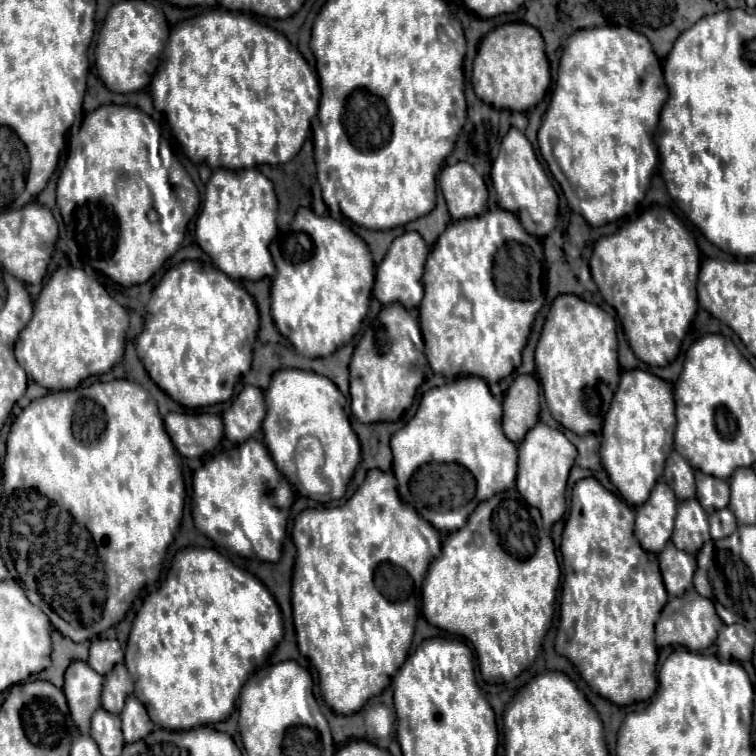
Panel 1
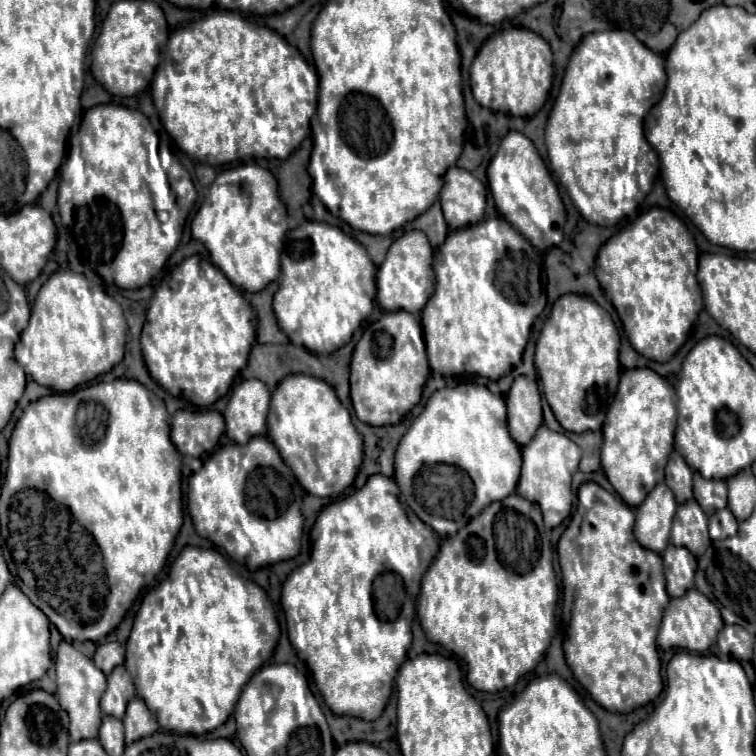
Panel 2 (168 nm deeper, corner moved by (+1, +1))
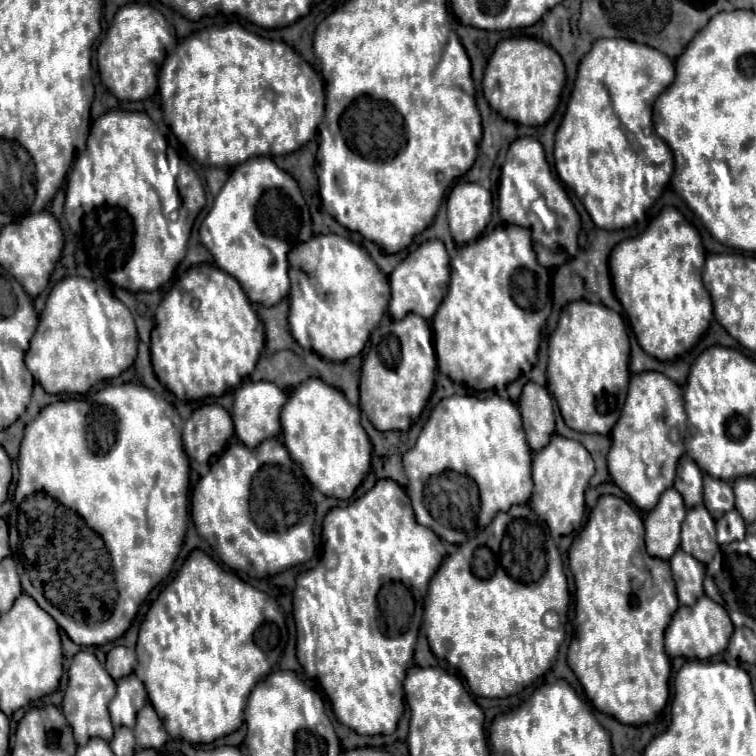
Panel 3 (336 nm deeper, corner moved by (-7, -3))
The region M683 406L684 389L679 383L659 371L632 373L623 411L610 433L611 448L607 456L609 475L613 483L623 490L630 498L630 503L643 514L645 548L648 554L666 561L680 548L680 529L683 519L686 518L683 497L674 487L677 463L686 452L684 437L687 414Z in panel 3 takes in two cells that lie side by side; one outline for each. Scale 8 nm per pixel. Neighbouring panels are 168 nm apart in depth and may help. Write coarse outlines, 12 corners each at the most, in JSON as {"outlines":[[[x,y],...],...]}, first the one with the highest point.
{"outlines":[[[632,373],[610,478],[642,514],[685,455],[684,389]],[[667,488],[643,514],[648,554],[669,561],[680,548],[683,497]]]}

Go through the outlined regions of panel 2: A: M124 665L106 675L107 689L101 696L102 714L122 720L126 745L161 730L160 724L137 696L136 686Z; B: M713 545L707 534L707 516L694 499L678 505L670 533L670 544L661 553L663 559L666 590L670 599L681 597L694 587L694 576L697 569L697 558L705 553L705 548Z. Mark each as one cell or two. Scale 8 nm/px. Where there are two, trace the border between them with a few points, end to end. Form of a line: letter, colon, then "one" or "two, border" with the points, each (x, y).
A: two, border (137, 696), (126, 705), (122, 719)
B: two, border (670, 544), (673, 543), (686, 547), (696, 558)

